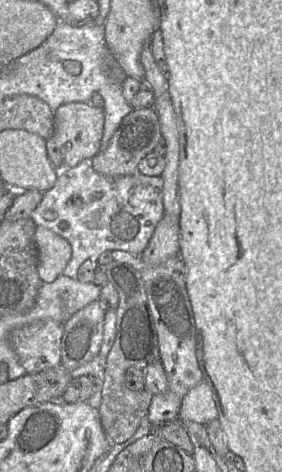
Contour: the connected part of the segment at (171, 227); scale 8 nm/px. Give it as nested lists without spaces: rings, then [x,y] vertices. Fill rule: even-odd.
[[[165,212],[142,253],[148,265],[159,265],[171,257],[179,256],[179,217]]]

